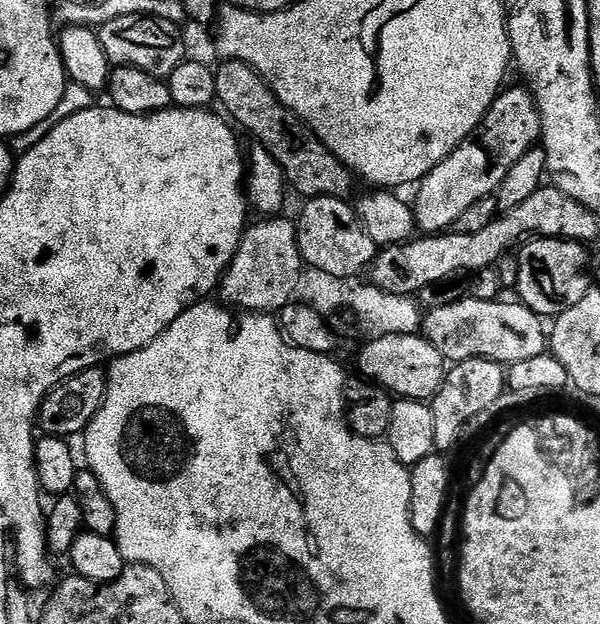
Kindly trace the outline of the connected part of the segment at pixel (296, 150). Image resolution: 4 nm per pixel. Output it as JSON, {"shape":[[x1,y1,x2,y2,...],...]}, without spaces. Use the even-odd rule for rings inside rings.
{"shape":[[231,59,220,65,222,67,216,68,215,77,216,102,225,106,224,114,242,132,245,130,247,134,254,135,257,138,254,140,265,147,271,157,275,157,275,161,283,169,286,184,292,190,294,187,299,194,305,195,304,197,349,197,355,182,353,172,339,161,339,157,335,157,335,153,331,153,331,149,327,149,327,145,323,145,321,138,305,120,277,100,269,82,242,59]]}

